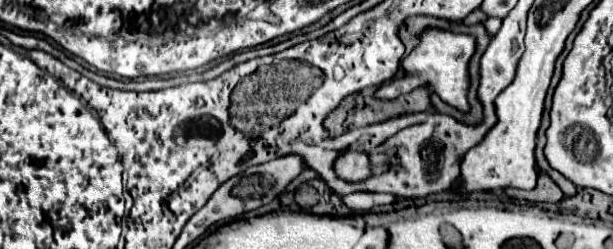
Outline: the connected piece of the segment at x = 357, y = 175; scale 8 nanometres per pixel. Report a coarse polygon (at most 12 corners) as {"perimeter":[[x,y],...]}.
{"perimeter":[[348,150],[334,160],[344,182],[370,178],[370,154]]}

